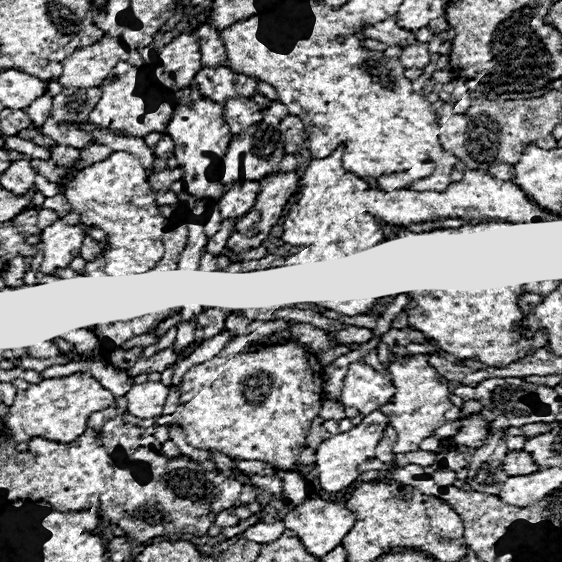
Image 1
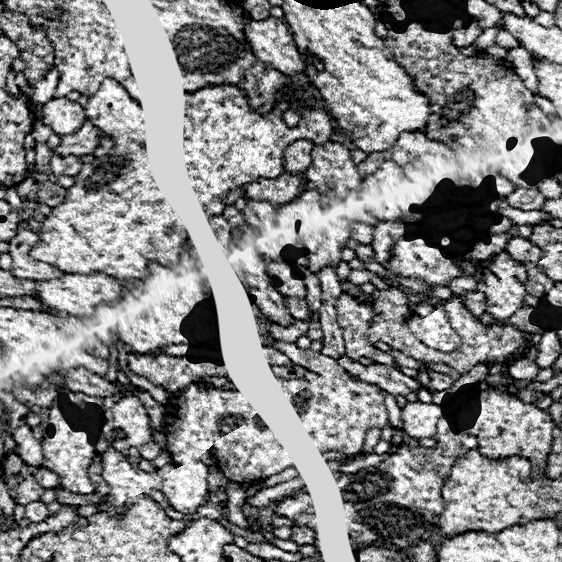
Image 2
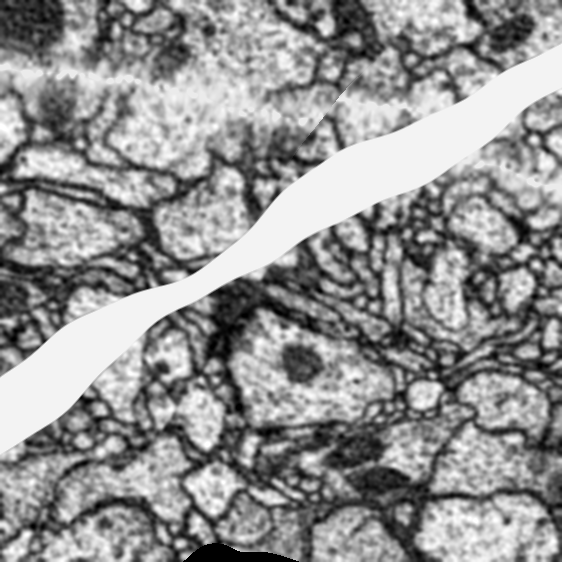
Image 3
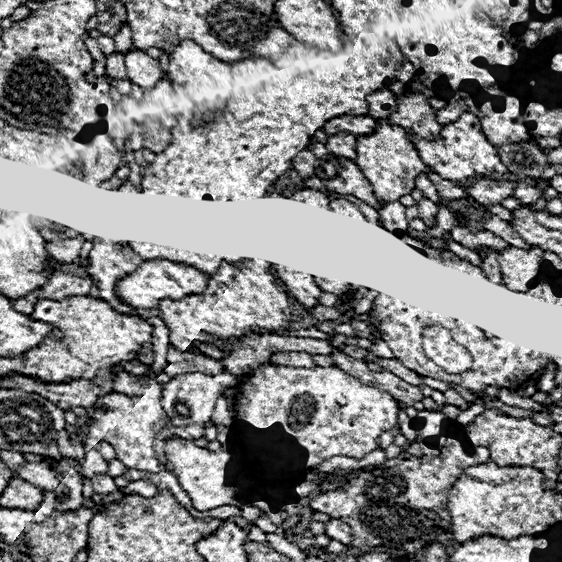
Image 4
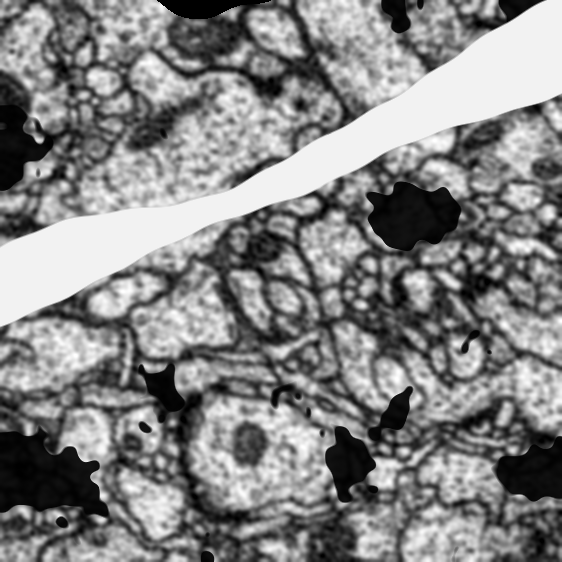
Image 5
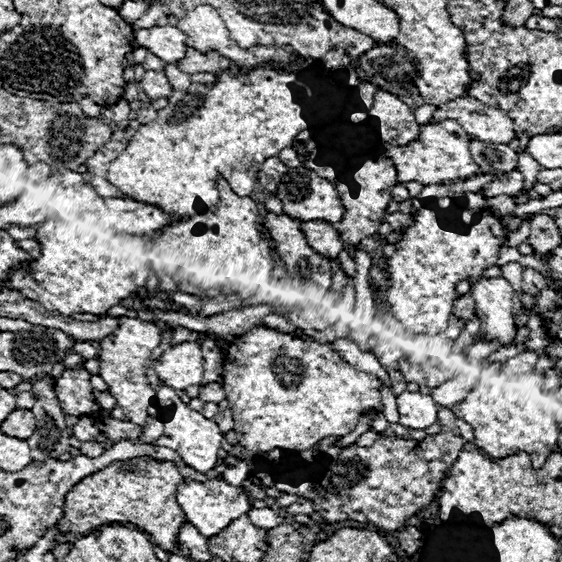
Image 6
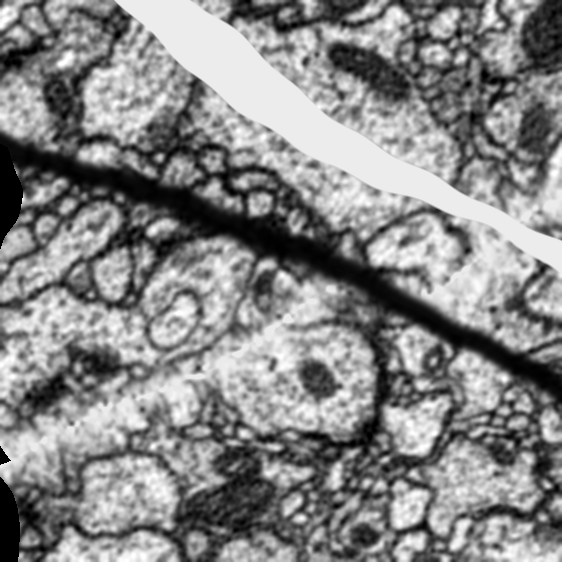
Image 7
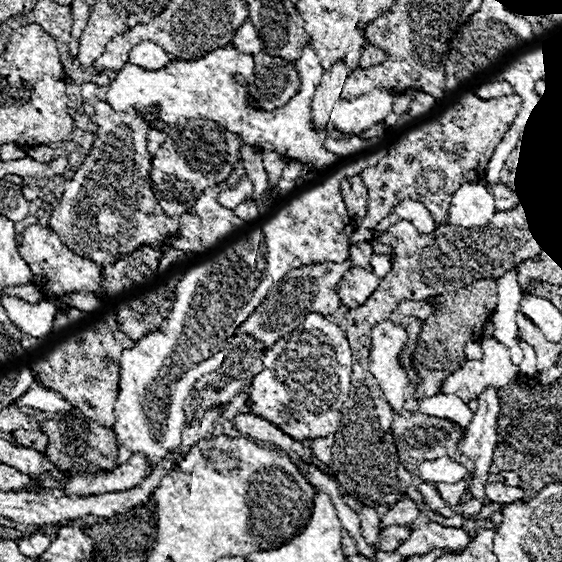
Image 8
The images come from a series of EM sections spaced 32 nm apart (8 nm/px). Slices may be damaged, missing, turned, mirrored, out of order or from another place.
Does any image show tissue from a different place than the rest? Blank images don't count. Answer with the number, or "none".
8

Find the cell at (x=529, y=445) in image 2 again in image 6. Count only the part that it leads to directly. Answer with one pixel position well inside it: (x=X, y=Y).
(x=504, y=424)

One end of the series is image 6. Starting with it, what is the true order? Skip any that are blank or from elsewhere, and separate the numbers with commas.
6, 1, 3, 2, 5, 4, 7

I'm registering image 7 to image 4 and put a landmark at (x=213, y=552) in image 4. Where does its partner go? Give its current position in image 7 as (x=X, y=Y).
(x=418, y=499)

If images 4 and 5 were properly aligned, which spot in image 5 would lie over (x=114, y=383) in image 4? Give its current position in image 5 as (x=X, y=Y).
(x=83, y=396)

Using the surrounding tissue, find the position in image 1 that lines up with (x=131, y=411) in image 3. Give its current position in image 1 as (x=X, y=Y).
(x=400, y=442)

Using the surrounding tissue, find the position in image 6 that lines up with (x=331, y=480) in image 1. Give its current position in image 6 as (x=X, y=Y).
(x=204, y=460)

